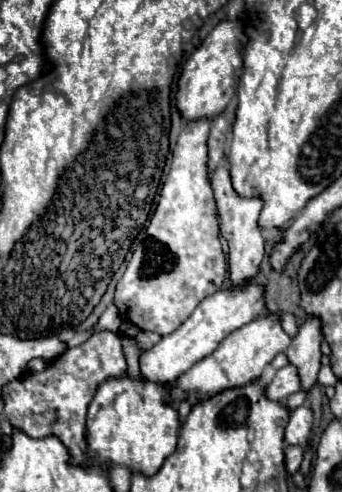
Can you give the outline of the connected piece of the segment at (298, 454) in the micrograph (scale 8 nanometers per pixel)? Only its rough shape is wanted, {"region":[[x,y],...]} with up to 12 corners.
{"region":[[285,446],[285,464],[289,474],[299,470],[303,460],[301,446]]}

